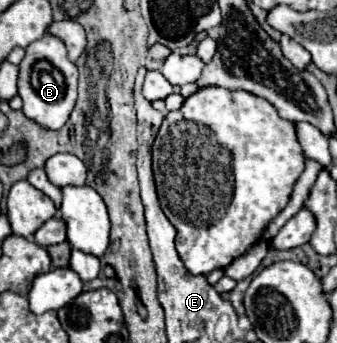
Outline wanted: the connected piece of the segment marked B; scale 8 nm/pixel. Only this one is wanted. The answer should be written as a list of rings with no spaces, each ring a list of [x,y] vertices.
[[[44,34],[40,40],[32,42],[26,48],[26,56],[20,62],[20,76],[18,76],[18,94],[24,102],[22,112],[26,118],[38,122],[46,130],[60,130],[74,106],[76,106],[76,82],[78,72],[76,66],[66,56],[66,46],[56,36]]]

